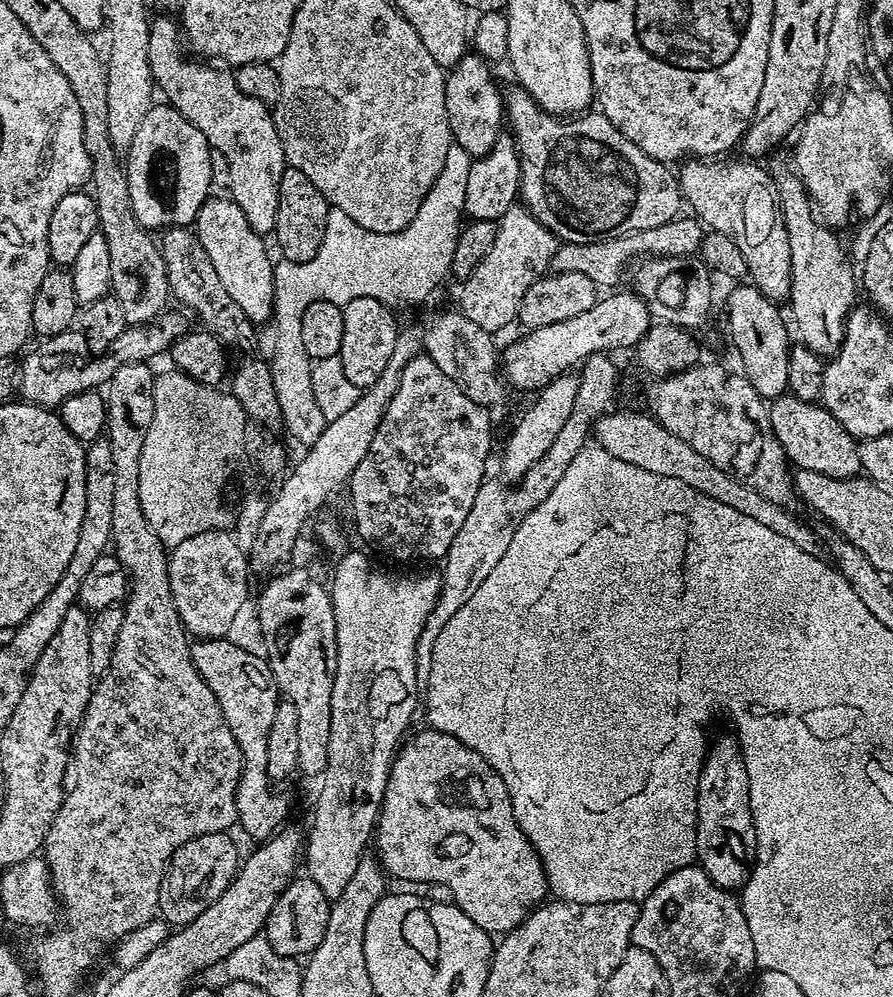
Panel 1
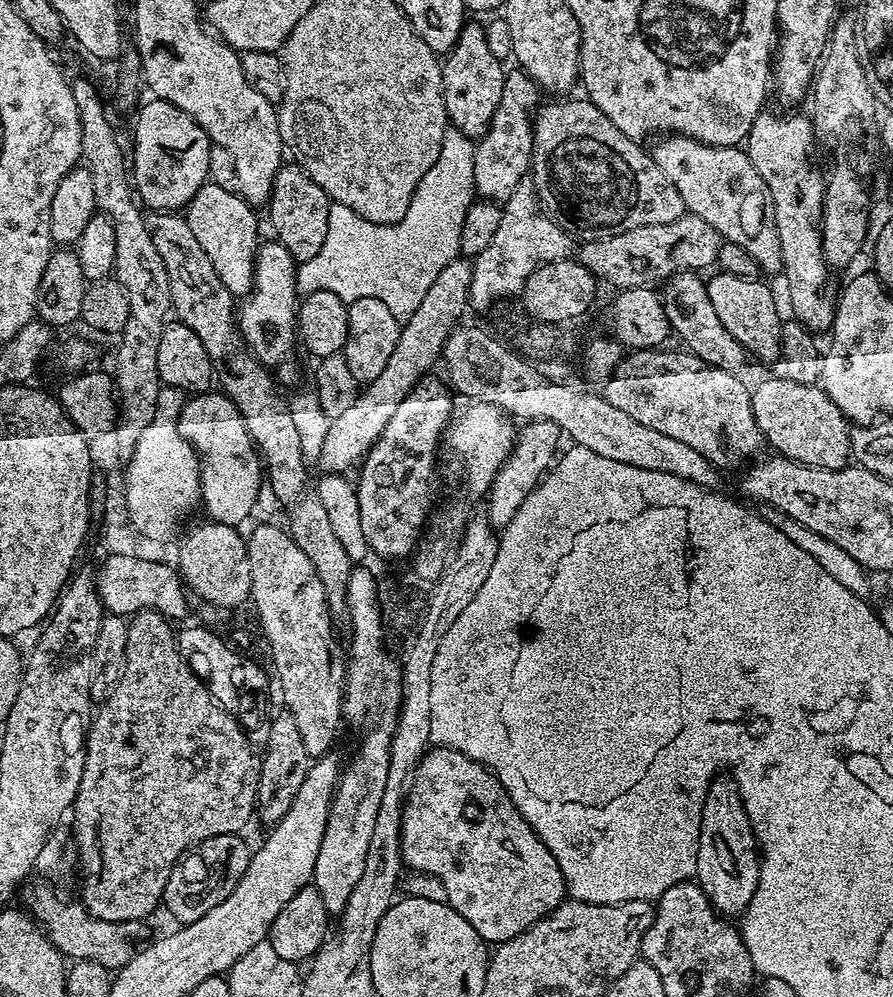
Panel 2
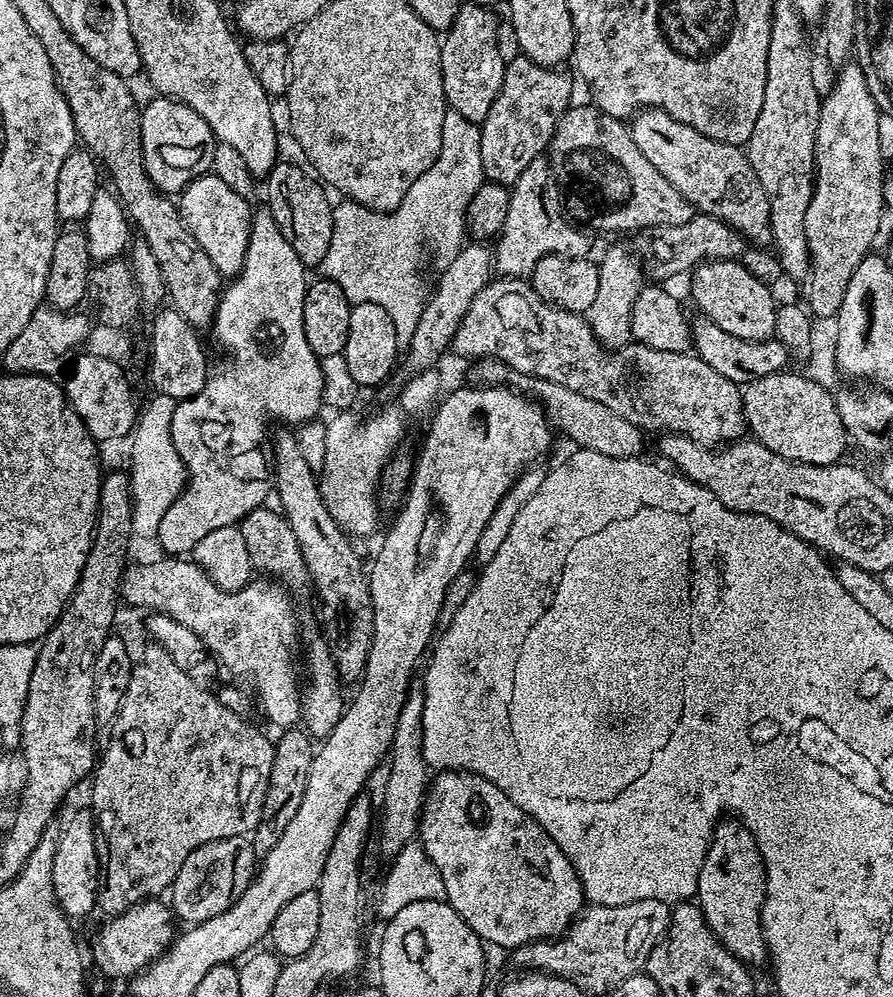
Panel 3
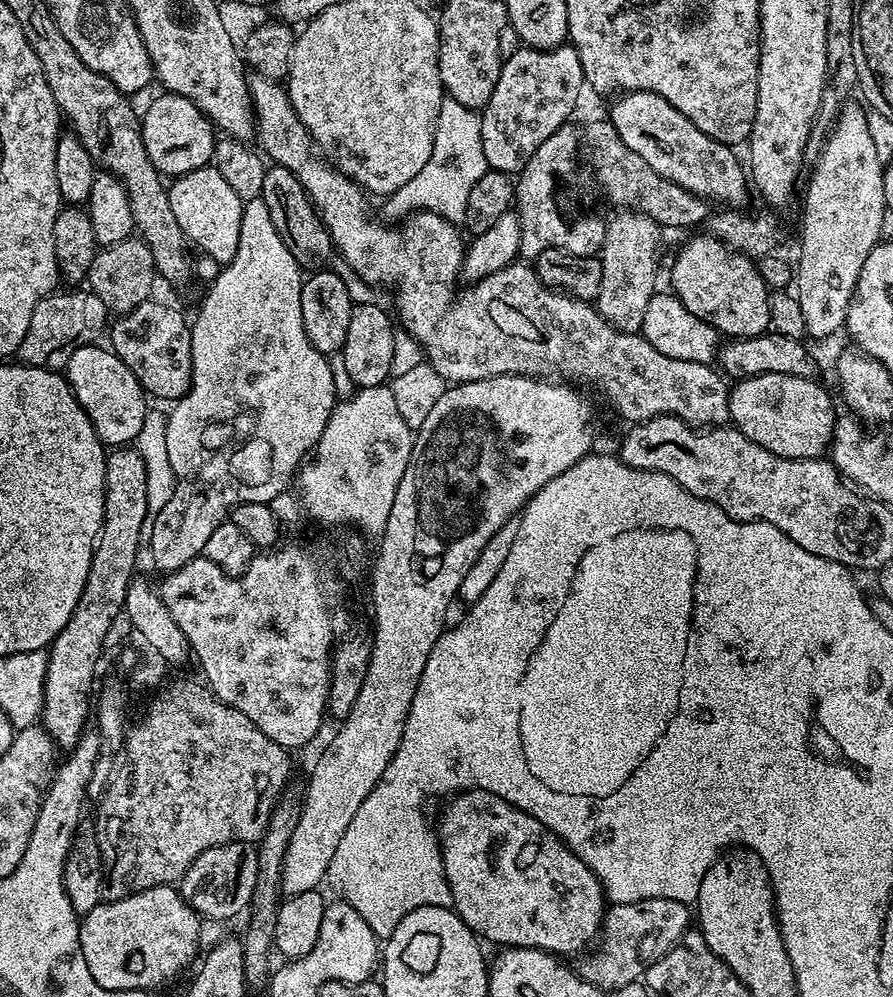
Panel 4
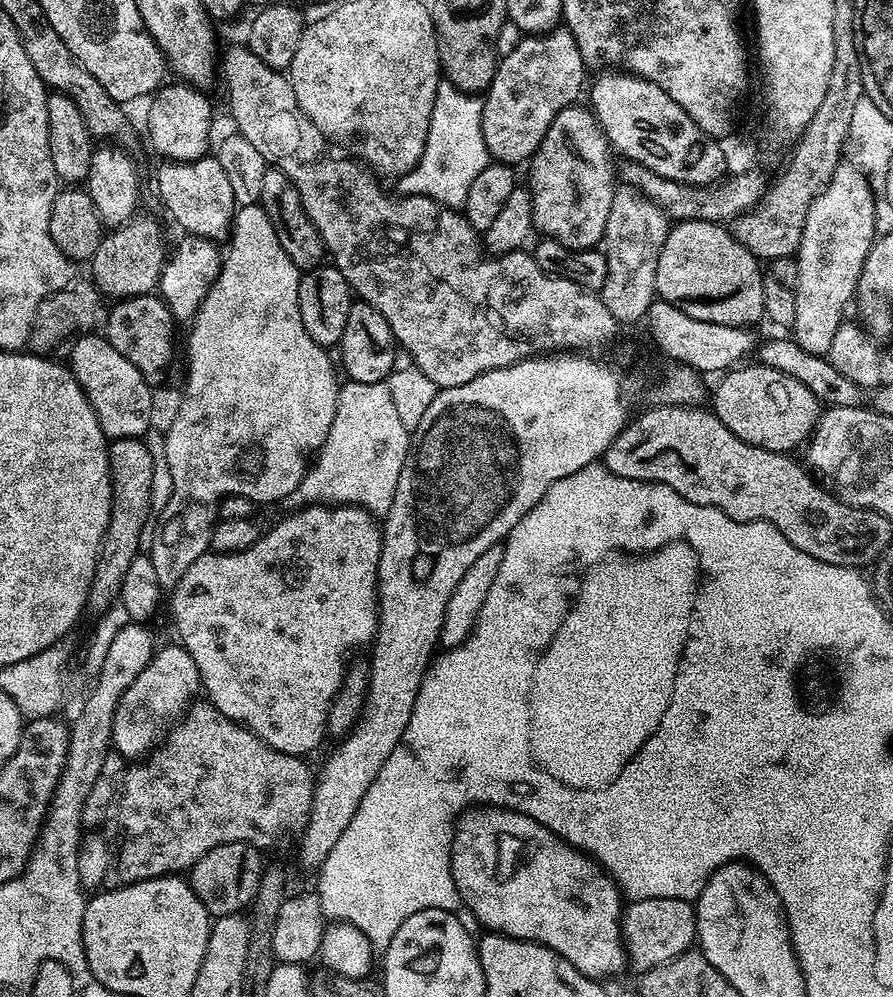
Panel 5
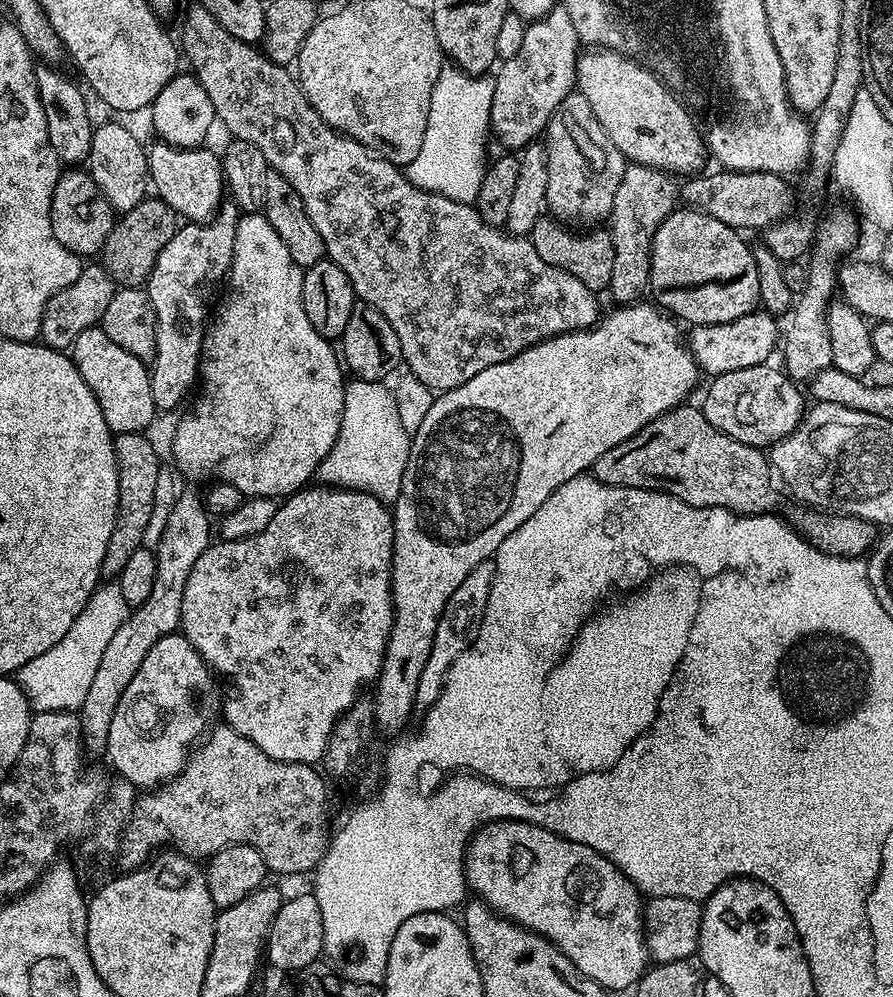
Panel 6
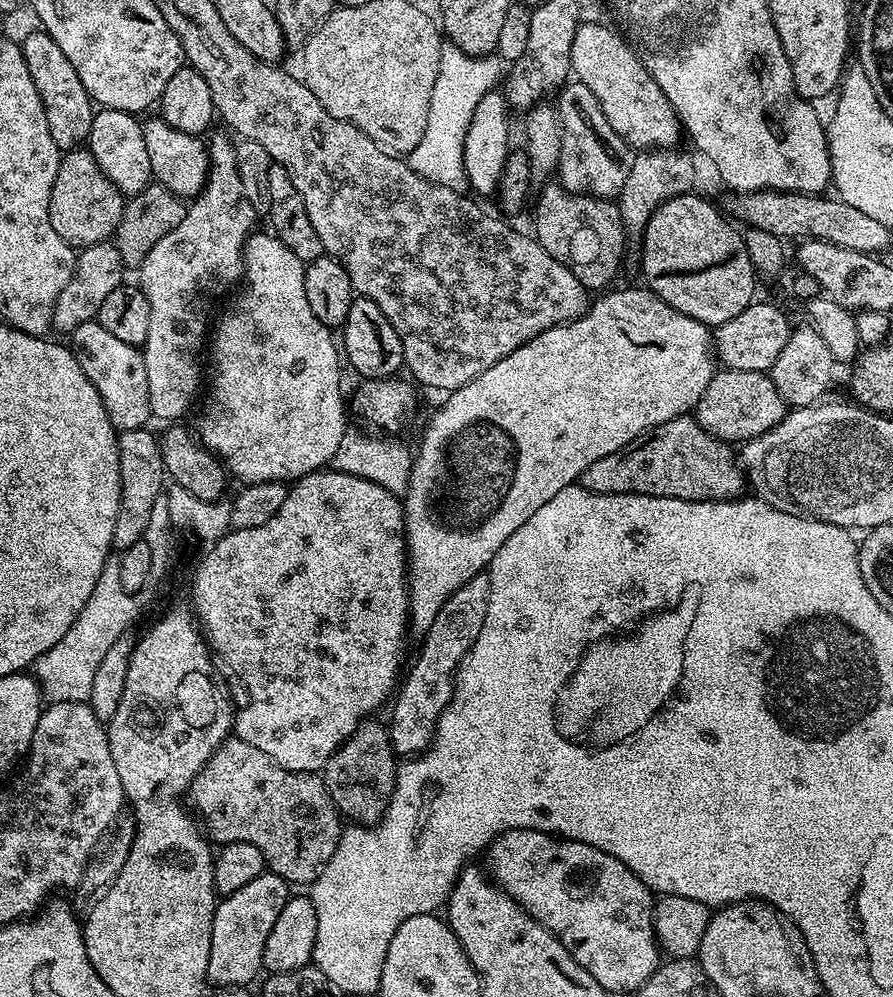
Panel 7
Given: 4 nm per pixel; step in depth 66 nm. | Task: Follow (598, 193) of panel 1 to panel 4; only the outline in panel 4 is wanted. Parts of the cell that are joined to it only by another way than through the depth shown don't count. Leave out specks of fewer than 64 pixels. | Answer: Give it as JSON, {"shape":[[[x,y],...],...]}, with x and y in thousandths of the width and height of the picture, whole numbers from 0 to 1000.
{"shape":[[[680,119],[672,120],[664,126],[663,144],[667,147],[667,181],[672,184],[677,199],[683,204],[691,205],[689,207],[691,210],[711,211],[723,215],[744,231],[775,229],[778,225],[787,226],[792,222],[795,216],[794,202],[786,197],[778,197],[773,191],[768,191],[746,179],[741,179],[741,175],[737,175],[737,171],[731,171],[716,154],[710,154],[710,150],[705,150],[705,146],[701,146],[701,142],[697,142],[697,138],[692,138],[692,130],[688,130],[688,126]]]}

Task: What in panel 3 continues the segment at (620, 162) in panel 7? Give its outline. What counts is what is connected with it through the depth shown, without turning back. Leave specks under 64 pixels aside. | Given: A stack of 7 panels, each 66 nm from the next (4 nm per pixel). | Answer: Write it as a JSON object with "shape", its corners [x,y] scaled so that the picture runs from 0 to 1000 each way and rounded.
{"shape":[[[613,159],[594,162],[585,175],[571,187],[571,211],[567,211],[567,223],[554,242],[553,269],[564,279],[595,278],[598,267],[613,257],[653,257],[660,256],[663,245],[654,233],[636,225],[632,213],[627,210],[625,182],[618,175],[618,166]]]}

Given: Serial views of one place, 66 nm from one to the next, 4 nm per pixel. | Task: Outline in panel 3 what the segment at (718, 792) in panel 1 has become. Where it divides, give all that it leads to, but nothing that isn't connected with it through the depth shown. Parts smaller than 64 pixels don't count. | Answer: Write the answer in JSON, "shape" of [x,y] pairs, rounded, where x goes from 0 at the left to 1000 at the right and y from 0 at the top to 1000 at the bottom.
{"shape":[[[811,820],[797,835],[797,848],[791,865],[782,877],[778,902],[795,933],[826,962],[839,969],[857,966],[858,948],[851,928],[851,914],[858,897],[856,862],[847,848],[844,837],[824,820]]]}

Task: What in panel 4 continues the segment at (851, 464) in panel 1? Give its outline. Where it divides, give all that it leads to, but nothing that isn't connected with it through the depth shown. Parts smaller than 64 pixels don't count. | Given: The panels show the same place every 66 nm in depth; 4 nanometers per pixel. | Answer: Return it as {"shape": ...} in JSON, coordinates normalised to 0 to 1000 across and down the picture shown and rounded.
{"shape":[[[853,375],[834,381],[823,382],[815,395],[815,419],[830,435],[849,443],[858,451],[886,461],[913,461],[928,452],[932,443],[932,428],[938,420],[938,413],[932,410],[927,393],[917,385],[917,380],[885,375]]]}

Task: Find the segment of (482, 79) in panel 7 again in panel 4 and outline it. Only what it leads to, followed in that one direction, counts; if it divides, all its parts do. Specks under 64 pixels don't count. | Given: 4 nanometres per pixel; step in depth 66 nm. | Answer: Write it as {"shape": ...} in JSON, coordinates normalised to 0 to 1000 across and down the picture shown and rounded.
{"shape":[[[498,98],[495,110],[490,110],[490,126],[486,130],[486,150],[482,162],[473,166],[465,179],[459,179],[450,191],[433,198],[432,205],[441,216],[456,218],[464,213],[485,213],[514,226],[522,215],[522,203],[526,200],[526,190],[540,175],[548,173],[544,154],[540,150],[540,126],[538,112],[532,108],[517,106]]]}

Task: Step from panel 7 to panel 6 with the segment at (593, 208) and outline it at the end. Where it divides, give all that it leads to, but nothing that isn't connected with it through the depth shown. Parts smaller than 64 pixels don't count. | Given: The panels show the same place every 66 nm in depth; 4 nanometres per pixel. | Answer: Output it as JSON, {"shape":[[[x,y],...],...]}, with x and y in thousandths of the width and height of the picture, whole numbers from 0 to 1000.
{"shape":[[[606,219],[598,223],[594,240],[598,251],[602,251],[602,259],[616,263],[616,267],[625,267],[625,271],[634,271],[634,275],[643,275],[647,283],[653,283],[661,292],[675,294],[683,283],[683,275],[688,271],[688,247],[685,234],[680,228],[667,227],[664,233],[639,233],[635,224],[623,219]]]}

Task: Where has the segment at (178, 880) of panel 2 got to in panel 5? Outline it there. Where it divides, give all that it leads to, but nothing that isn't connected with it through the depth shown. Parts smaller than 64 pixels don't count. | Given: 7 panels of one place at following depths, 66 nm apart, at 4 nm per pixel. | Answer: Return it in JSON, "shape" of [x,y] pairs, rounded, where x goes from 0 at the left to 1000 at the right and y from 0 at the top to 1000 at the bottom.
{"shape":[[[275,845],[245,847],[235,853],[235,857],[226,857],[226,861],[213,872],[213,886],[233,916],[239,920],[263,919],[281,908],[298,870],[298,864],[291,859],[295,859],[292,852]]]}

